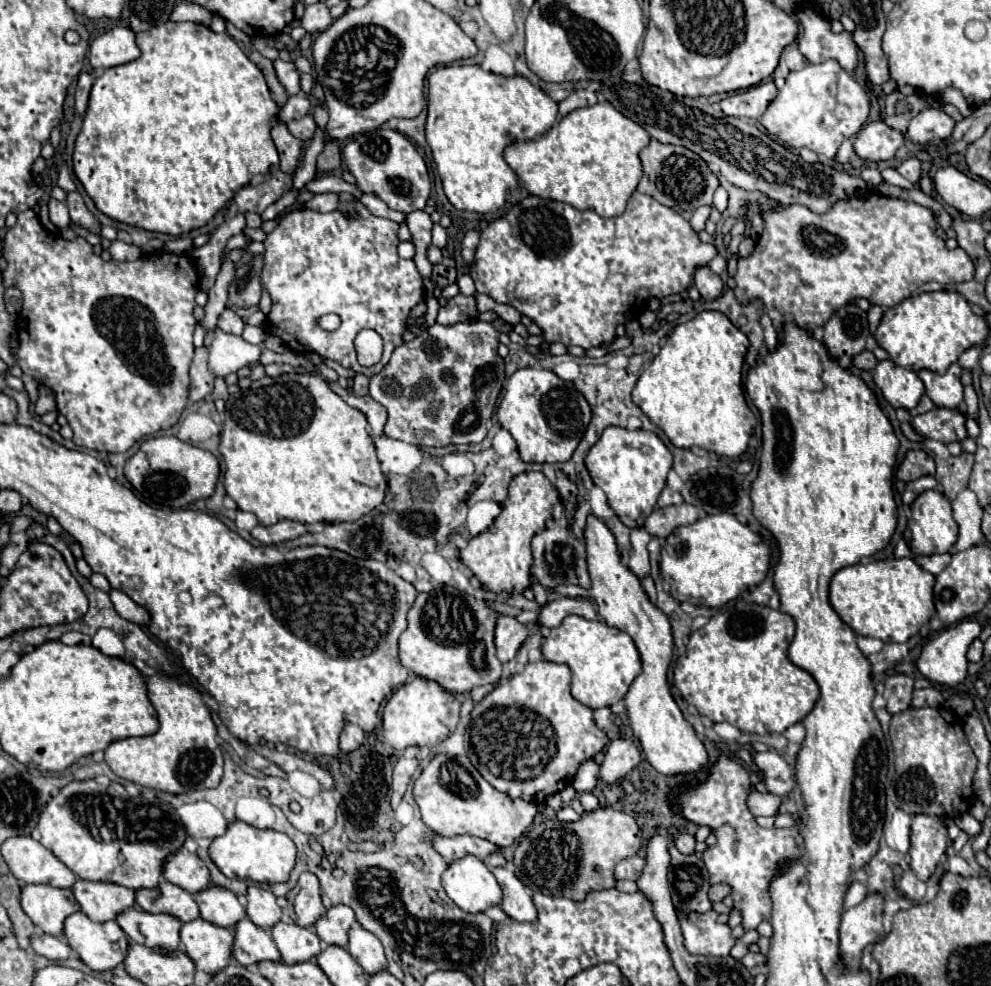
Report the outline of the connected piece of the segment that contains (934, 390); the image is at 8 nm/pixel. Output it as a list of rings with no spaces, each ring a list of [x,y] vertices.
[[[954,363],[948,367],[948,371],[944,375],[928,371],[928,369],[920,369],[918,377],[922,379],[922,383],[926,387],[926,395],[934,401],[936,407],[958,409],[964,401],[960,373],[962,373],[962,367],[958,363]]]

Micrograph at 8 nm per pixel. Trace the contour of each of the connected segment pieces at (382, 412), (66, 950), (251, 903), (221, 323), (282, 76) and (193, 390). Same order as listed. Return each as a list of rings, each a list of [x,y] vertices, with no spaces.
[[[350,395],[350,397],[348,397],[348,405],[360,409],[360,411],[366,415],[372,435],[382,435],[382,433],[384,433],[384,425],[386,425],[386,409],[384,409],[378,401],[374,401],[370,395],[364,395],[364,397]]]
[[[34,935],[32,949],[50,961],[64,961],[72,953],[72,949],[64,937],[52,937],[52,935]]]
[[[250,887],[246,899],[248,899],[248,907],[246,907],[248,917],[260,929],[268,931],[282,919],[282,909],[278,907],[272,891],[266,891],[262,887]]]
[[[226,307],[224,313],[218,317],[218,327],[224,331],[224,333],[232,333],[232,335],[242,335],[242,329],[244,329],[244,323],[242,319],[230,309]]]
[[[276,59],[274,69],[276,69],[276,75],[278,75],[278,81],[286,87],[288,95],[300,93],[300,73],[294,67],[294,63],[286,63],[282,59]]]
[[[200,347],[196,349],[194,361],[190,365],[190,387],[188,387],[188,399],[190,401],[202,401],[206,395],[210,395],[214,389],[214,375],[208,371],[208,349]]]

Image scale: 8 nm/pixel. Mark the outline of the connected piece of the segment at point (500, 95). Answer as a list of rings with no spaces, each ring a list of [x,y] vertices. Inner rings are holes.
[[[478,65],[436,67],[428,77],[428,119],[425,134],[448,201],[460,211],[472,211],[482,215],[504,207],[508,191],[518,187],[516,173],[504,161],[504,149],[510,143],[530,141],[544,135],[554,125],[556,115],[558,105],[520,75],[500,77],[484,71]]]

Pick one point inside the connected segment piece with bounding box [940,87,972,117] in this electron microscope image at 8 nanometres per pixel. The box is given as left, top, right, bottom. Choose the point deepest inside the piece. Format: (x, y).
(951, 95)

